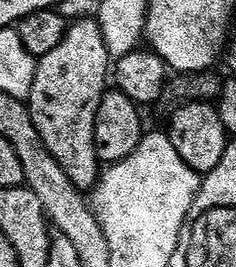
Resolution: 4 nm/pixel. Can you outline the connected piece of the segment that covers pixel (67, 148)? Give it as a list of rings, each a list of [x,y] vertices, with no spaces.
[[[77,19],[69,22],[68,32],[58,41],[58,46],[46,57],[38,60],[34,73],[34,85],[26,100],[34,125],[50,149],[50,157],[62,165],[66,177],[81,189],[97,186],[102,174],[102,164],[94,145],[94,125],[98,117],[98,105],[102,105],[104,92],[110,87],[110,56],[106,41],[102,41],[102,29],[95,19]]]

